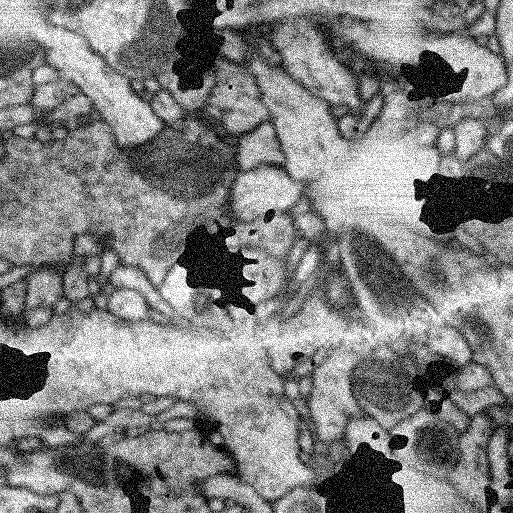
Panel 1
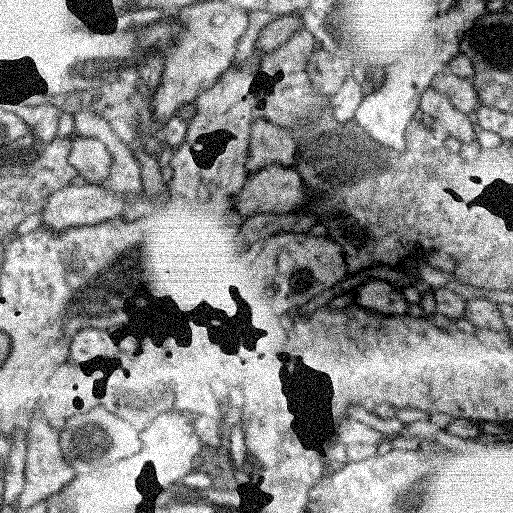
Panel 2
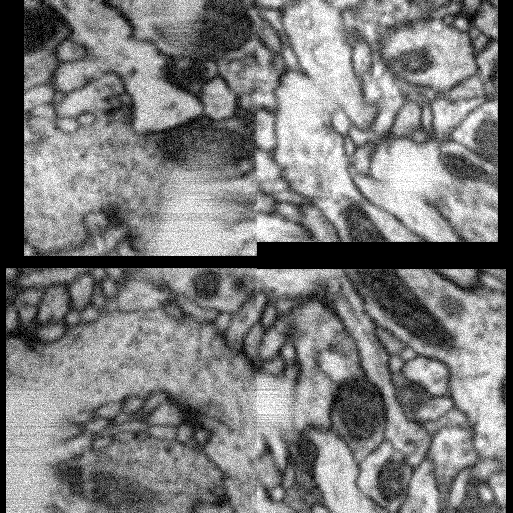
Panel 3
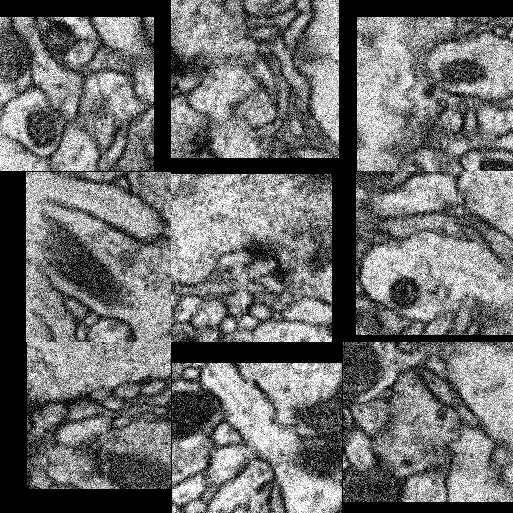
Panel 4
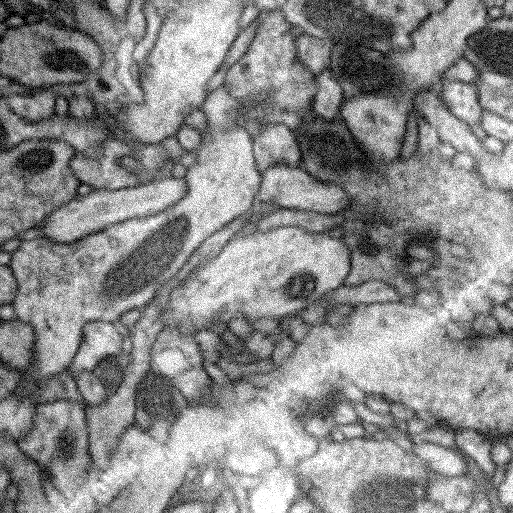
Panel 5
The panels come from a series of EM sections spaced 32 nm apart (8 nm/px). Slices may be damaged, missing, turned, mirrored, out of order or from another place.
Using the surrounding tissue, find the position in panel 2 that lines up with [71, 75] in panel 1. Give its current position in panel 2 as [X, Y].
[435, 66]

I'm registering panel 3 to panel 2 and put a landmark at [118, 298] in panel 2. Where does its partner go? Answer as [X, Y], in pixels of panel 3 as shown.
[408, 319]

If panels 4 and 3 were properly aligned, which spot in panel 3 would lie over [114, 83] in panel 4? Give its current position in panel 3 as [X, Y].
[458, 437]

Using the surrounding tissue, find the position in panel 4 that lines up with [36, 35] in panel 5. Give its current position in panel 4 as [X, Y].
[494, 48]

